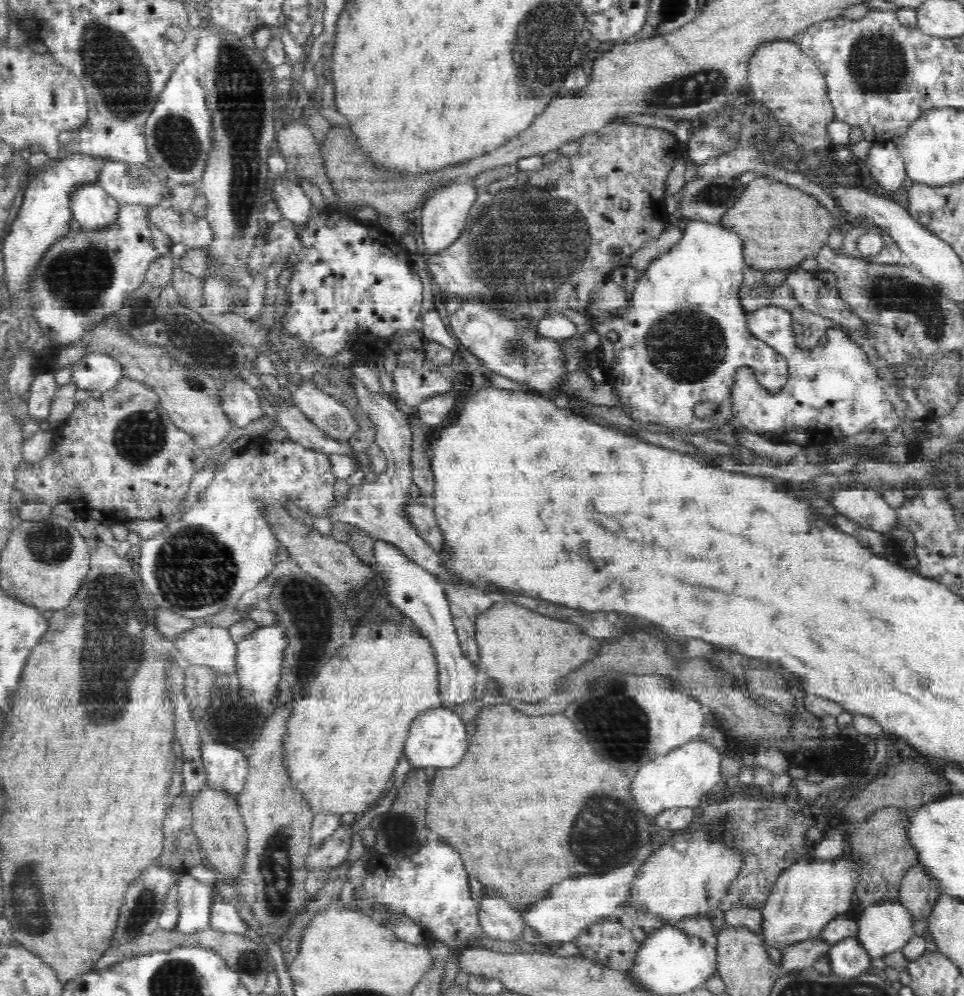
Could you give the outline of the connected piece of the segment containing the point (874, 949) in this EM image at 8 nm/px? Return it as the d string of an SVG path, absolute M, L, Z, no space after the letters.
M898 896L888 898L873 905L869 905L861 912L857 919L859 933L857 934L861 940L862 946L865 946L871 958L878 958L898 950L915 936L914 933L914 915L906 905L901 903Z

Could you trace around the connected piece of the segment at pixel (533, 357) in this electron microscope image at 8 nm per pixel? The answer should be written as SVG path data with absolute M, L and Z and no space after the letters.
M467 299L462 306L447 316L450 330L459 338L461 344L480 360L485 366L495 373L508 377L519 383L525 383L537 390L548 390L550 397L558 392L553 392L552 386L556 386L563 380L565 373L565 357L558 347L558 342L542 337L536 337L531 330L522 329L516 323L510 323L510 319L488 310L478 300Z

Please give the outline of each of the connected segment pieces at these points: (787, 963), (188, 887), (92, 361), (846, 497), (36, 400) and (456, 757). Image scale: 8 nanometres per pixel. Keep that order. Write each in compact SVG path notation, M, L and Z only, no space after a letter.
M811 938L786 944L786 946L780 948L779 966L782 972L810 967L820 954L829 950L829 946L820 939L812 940Z
M182 871L174 889L180 907L178 931L196 932L210 926L211 910L217 892L215 886L200 882L188 871Z
M90 353L84 355L80 360L71 364L71 370L71 382L76 385L76 388L87 390L92 395L99 395L106 392L109 388L112 388L112 386L116 386L120 379L123 379L122 367L120 367L118 361L114 360L114 358L106 353Z
M852 486L836 490L831 505L864 528L883 533L900 526L897 509L892 508L882 494L872 489Z
M54 372L42 373L33 380L29 388L29 398L27 399L29 415L32 420L36 420L39 424L42 420L49 420L51 400L57 387Z
M442 707L424 712L409 726L406 740L404 740L404 754L402 754L402 757L412 767L452 768L452 766L456 766L462 760L462 756L468 748L469 735L466 734L464 725L455 712L445 710Z

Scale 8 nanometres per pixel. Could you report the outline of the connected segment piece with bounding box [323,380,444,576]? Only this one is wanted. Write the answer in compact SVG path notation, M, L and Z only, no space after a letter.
M358 380L355 384L355 392L359 399L359 406L363 408L369 417L377 424L375 442L384 451L386 457L386 470L377 477L376 481L362 480L360 484L350 485L348 494L344 500L332 500L324 508L324 516L332 522L347 522L361 526L377 541L384 541L400 549L406 558L425 568L435 576L442 576L444 571L440 569L438 553L418 534L418 531L404 519L400 508L411 496L413 487L410 427L406 421L406 414L398 408L394 399L386 394L375 394Z

